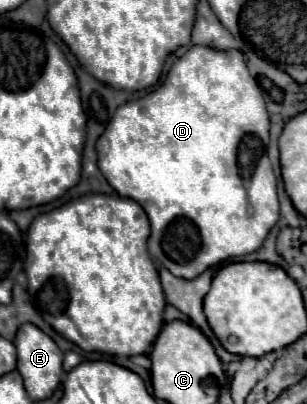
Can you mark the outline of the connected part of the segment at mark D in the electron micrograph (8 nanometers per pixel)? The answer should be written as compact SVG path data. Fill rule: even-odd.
M196 45L196 47L188 49L174 63L174 67L170 69L170 73L168 73L166 81L162 83L162 87L154 89L146 97L140 97L136 101L128 101L122 107L118 107L118 111L112 117L112 121L108 123L104 135L96 143L96 149L98 149L98 167L102 171L102 175L106 177L106 181L118 191L120 197L134 199L146 211L146 215L150 219L150 227L152 227L152 233L150 233L150 239L148 239L148 251L172 275L182 277L182 279L196 279L208 267L218 265L222 261L226 261L228 257L248 255L248 253L256 251L264 243L268 231L276 225L276 221L280 217L280 209L278 209L278 195L276 195L276 177L274 177L270 159L266 155L268 127L270 127L270 119L268 119L268 111L266 111L262 89L258 87L256 79L248 73L248 67L244 63L242 53L234 51L234 49L230 49L230 51L218 51L218 49Z

